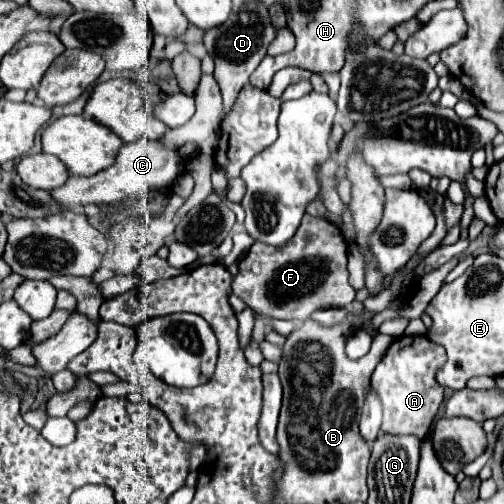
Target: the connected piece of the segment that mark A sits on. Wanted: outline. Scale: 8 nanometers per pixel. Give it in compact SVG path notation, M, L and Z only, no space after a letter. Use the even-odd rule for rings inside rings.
M399 336L387 348L385 356L377 364L371 386L377 392L383 406L381 432L389 436L417 436L423 440L433 424L433 418L443 402L443 386L437 384L435 372L447 360L445 348L429 340L427 336Z

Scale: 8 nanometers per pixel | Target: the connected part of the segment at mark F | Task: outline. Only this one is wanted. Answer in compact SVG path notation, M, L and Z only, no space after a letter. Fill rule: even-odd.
M305 214L297 234L285 246L275 248L275 246L267 246L261 242L255 242L251 246L251 250L239 264L239 274L233 280L233 290L259 316L279 318L279 320L301 320L303 322L315 310L343 308L355 298L355 290L349 284L349 272L347 272L347 242L335 224L327 222L325 218L313 218Z

